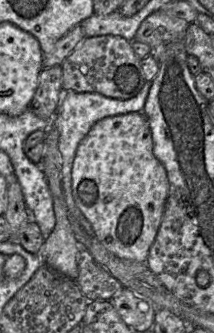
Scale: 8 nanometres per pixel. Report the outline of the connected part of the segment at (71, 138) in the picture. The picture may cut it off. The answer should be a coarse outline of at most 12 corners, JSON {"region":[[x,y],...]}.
{"region":[[151,85],[115,99],[64,91],[53,119],[62,188],[74,236],[95,235],[76,206],[72,167],[79,143],[102,118],[142,112]]}

